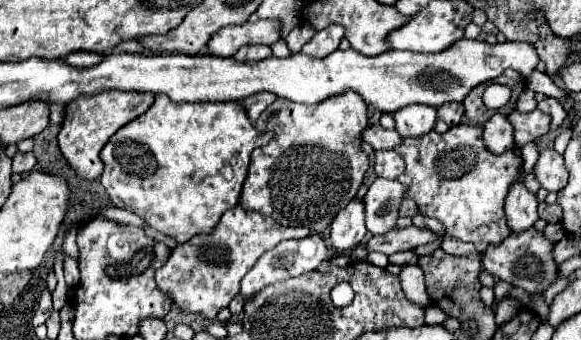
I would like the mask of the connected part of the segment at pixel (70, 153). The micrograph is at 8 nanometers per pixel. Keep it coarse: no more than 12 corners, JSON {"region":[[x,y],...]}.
{"region":[[153,93],[77,97],[59,131],[81,179],[103,171],[109,137],[153,105]]}

